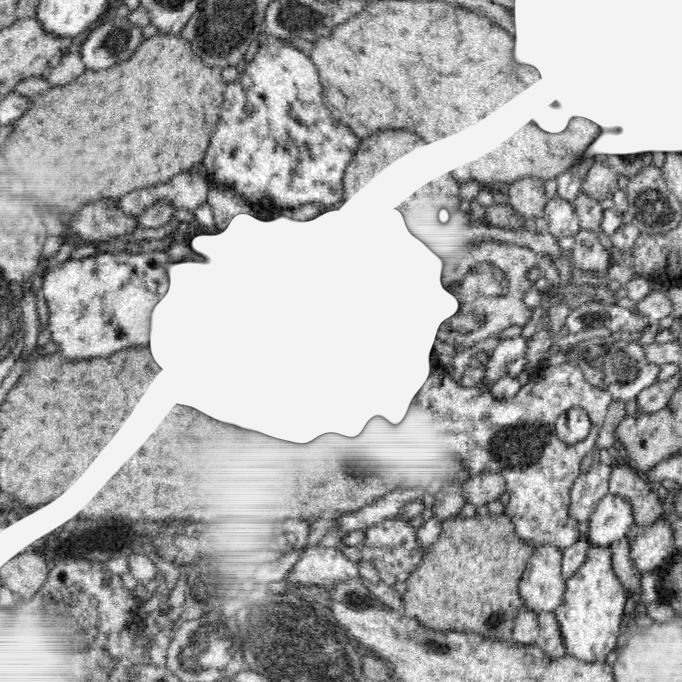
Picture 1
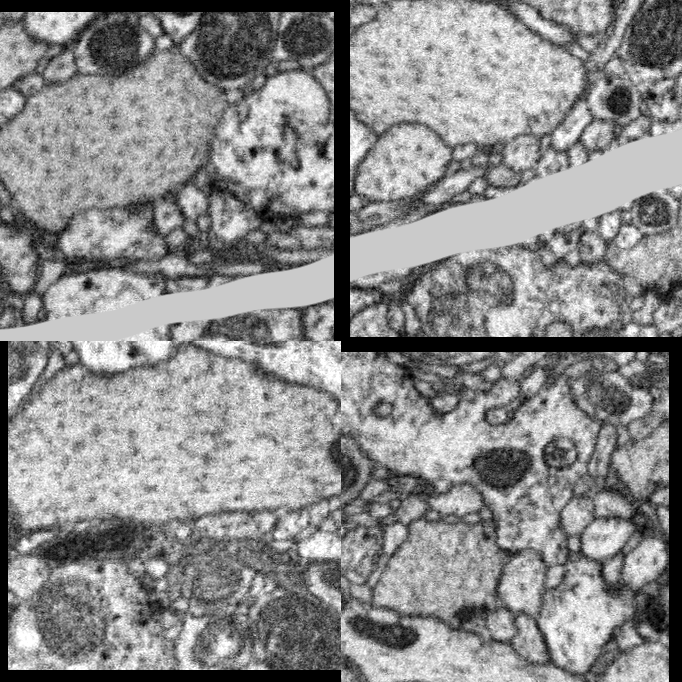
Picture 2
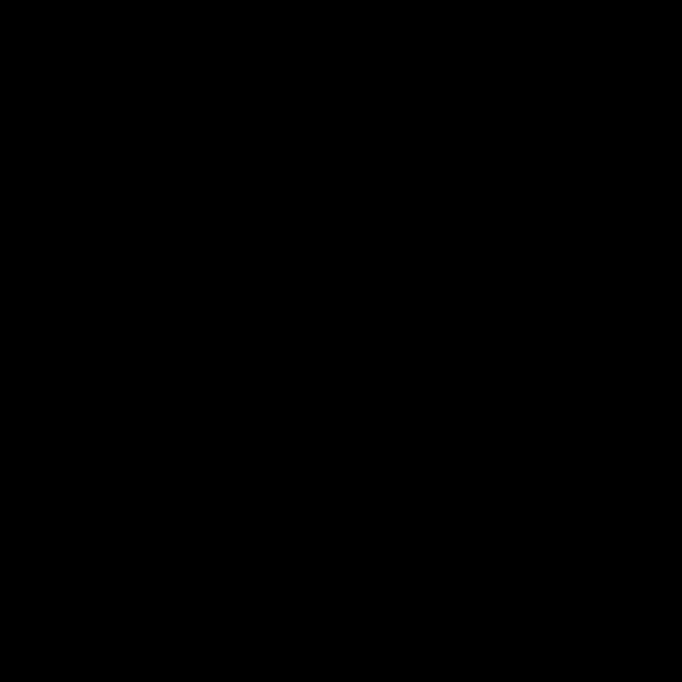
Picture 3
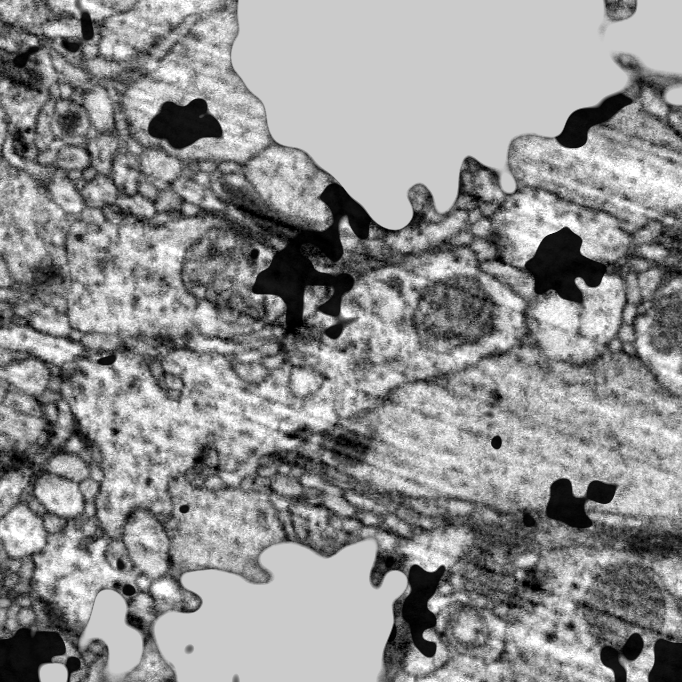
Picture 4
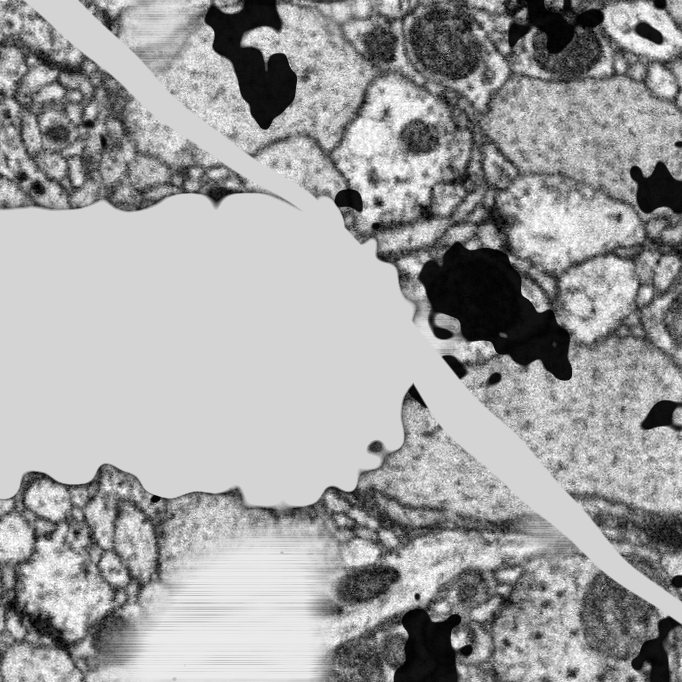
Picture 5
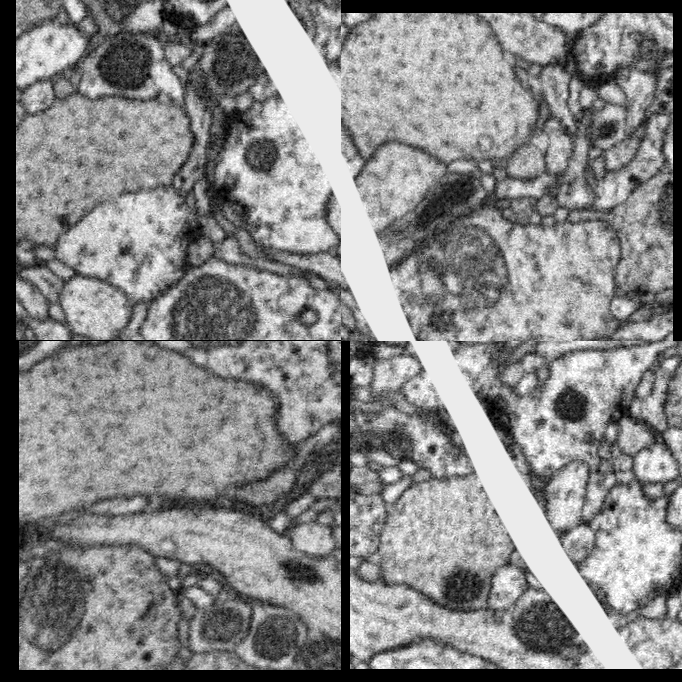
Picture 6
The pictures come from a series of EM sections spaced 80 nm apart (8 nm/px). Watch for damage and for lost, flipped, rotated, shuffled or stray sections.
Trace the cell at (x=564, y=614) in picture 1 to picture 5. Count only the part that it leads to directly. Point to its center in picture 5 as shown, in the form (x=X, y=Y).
(x=60, y=589)

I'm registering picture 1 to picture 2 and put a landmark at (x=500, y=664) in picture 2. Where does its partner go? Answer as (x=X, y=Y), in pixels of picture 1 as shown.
(x=526, y=663)

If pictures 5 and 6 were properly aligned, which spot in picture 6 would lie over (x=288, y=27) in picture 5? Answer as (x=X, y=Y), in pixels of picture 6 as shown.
(x=412, y=32)

